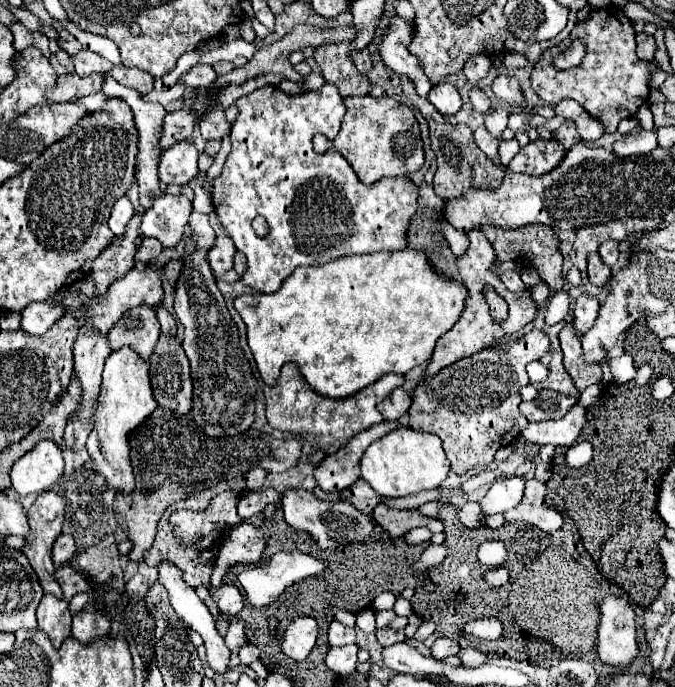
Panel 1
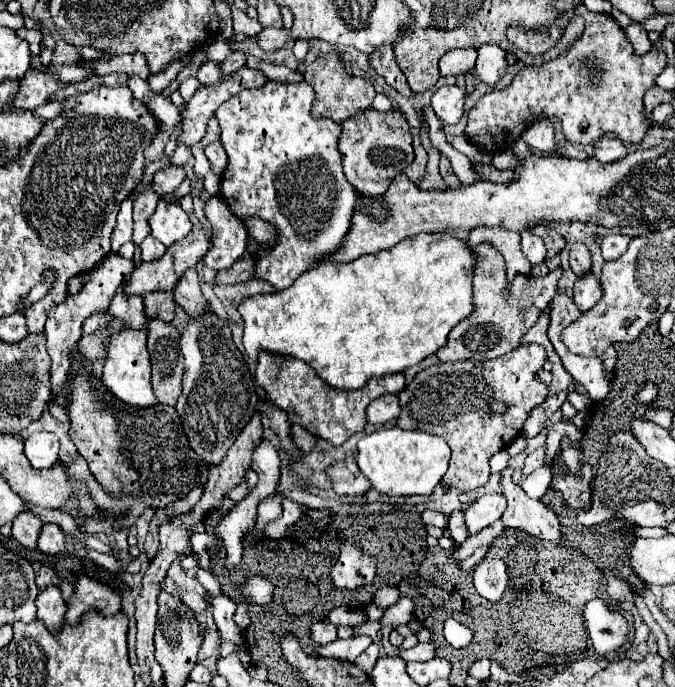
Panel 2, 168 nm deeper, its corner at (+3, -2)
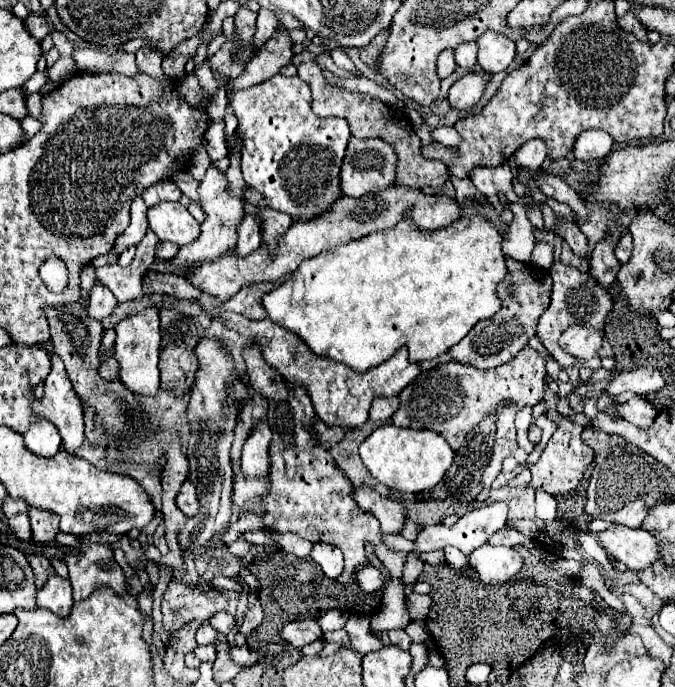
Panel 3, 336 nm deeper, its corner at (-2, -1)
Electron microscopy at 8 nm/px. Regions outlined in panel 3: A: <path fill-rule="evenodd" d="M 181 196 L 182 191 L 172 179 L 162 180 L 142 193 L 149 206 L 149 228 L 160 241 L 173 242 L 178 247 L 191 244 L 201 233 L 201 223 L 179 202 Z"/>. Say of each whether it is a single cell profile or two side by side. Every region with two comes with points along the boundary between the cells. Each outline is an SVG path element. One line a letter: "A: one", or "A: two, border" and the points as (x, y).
A: two, border (178, 201), (164, 200), (149, 207)

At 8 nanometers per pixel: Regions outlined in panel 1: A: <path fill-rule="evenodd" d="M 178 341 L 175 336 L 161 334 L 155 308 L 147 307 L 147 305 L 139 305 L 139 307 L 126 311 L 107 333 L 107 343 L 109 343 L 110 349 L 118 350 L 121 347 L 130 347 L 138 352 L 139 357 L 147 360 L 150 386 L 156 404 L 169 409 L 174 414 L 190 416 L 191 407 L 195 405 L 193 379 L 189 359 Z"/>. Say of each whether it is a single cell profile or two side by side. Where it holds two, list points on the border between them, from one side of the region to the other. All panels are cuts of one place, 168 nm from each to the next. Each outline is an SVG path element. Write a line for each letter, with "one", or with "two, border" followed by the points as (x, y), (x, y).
A: two, border (161, 334), (149, 356), (149, 360)

